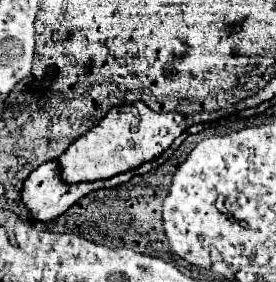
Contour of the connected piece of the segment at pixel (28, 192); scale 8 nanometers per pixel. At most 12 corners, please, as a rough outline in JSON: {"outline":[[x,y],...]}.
{"outline":[[146,162],[120,176],[66,184],[58,164],[38,166],[22,186],[22,204],[34,220],[64,214],[98,188],[128,182],[160,164]]}

